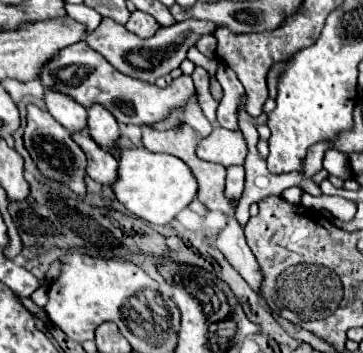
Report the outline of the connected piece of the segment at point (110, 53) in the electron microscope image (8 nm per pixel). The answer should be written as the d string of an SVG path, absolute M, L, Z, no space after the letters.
M104 18L100 26L86 38L88 46L100 52L112 66L116 66L122 74L138 78L142 82L154 84L156 78L170 74L174 68L180 66L180 62L186 58L186 50L196 44L196 40L202 34L210 34L212 24L202 20L184 20L172 24L172 26L160 26L158 32L150 38L140 38L134 32L130 32L122 24L111 18Z

